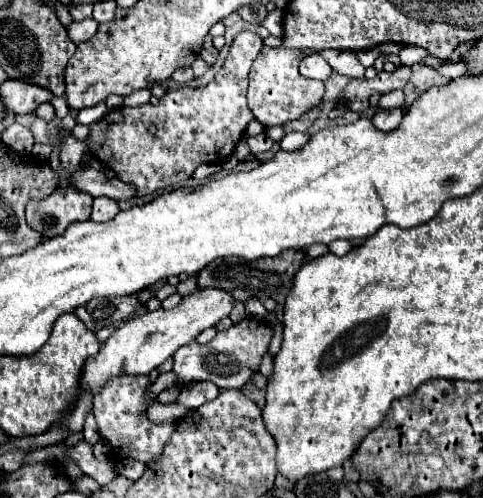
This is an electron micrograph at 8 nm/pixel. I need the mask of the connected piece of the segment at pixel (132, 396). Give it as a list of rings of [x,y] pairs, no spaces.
[[[117,376],[113,378],[101,394],[93,400],[93,416],[97,420],[99,434],[111,444],[113,452],[121,458],[133,458],[139,462],[151,462],[159,458],[163,446],[171,438],[177,420],[169,420],[163,424],[149,422],[145,410],[153,402],[155,396],[145,396],[145,388],[149,386],[147,376]]]

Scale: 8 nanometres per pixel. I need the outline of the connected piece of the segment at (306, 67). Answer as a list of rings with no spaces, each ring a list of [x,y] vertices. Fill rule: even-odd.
[[[313,54],[313,56],[307,56],[301,60],[301,66],[299,66],[299,72],[307,78],[315,78],[315,80],[325,80],[329,78],[329,74],[333,72],[331,66],[319,56],[319,54]]]

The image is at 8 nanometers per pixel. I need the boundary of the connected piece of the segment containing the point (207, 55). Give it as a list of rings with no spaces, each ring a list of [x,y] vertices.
[[[211,36],[205,38],[205,44],[203,44],[203,50],[201,50],[201,58],[207,62],[207,64],[215,64],[217,58],[219,58],[219,52],[215,50],[215,46],[211,44]]]

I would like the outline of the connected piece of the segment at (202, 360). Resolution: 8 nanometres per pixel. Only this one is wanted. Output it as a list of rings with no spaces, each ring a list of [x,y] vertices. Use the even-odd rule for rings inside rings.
[[[245,318],[239,324],[233,324],[229,330],[217,332],[215,338],[209,344],[197,344],[189,342],[185,344],[175,356],[173,356],[173,374],[175,382],[171,388],[183,388],[193,382],[203,382],[209,380],[217,384],[221,390],[223,388],[241,388],[251,374],[259,368],[261,356],[267,352],[269,342],[271,342],[273,330],[269,328],[267,322],[259,322],[257,318]]]

